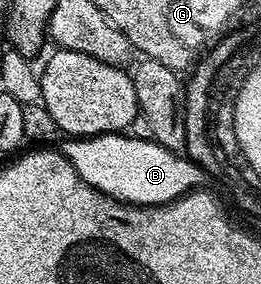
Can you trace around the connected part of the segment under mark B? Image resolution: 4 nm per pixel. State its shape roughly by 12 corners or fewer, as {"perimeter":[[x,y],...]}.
{"perimeter":[[128,134],[66,139],[88,185],[163,204],[209,178],[189,157]]}

